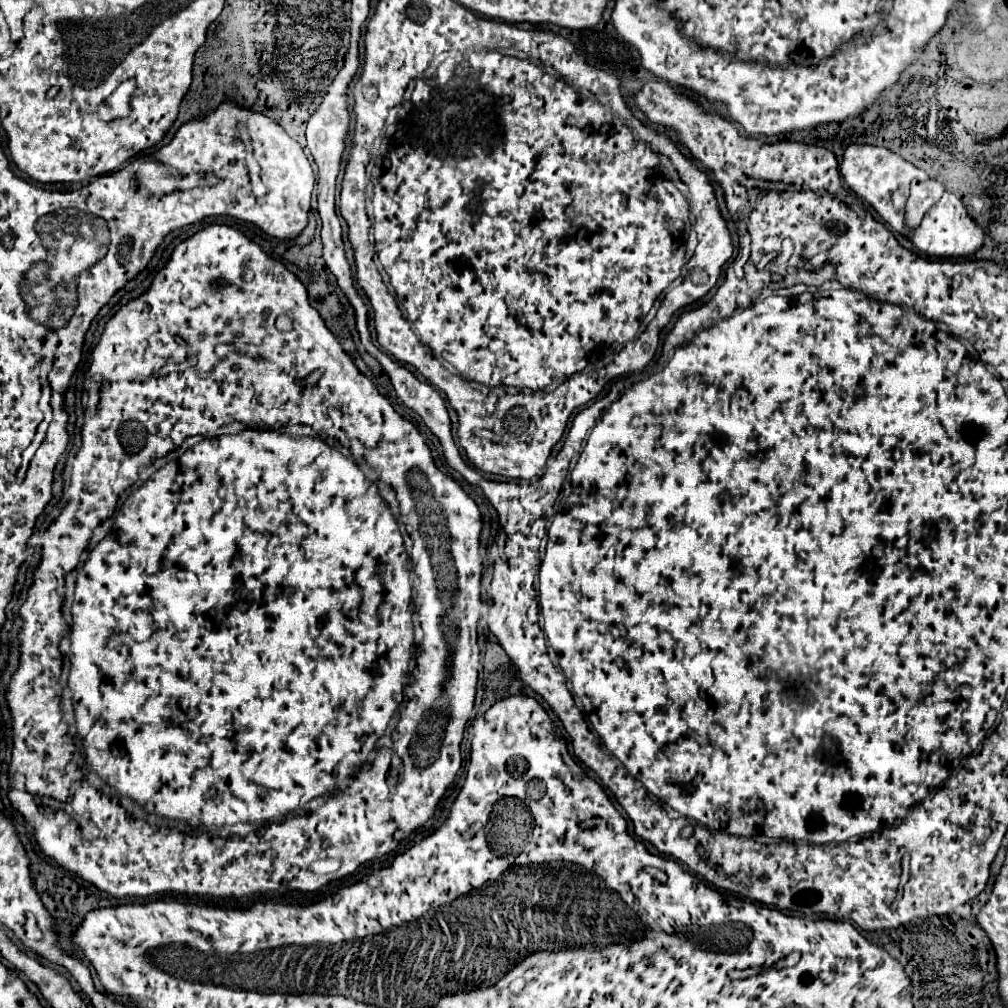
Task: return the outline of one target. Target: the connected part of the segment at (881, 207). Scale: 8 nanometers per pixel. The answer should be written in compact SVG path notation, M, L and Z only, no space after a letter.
M850 144L844 152L840 172L846 180L846 184L860 198L870 202L870 206L880 214L880 218L888 226L892 226L896 232L904 230L904 206L906 206L906 200L910 194L912 180L928 178L928 174L924 170L912 166L910 162L906 162L898 154L890 152L888 148L878 148L878 146L870 146L870 144Z

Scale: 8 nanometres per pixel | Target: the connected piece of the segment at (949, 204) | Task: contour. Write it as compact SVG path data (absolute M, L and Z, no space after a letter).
M944 192L944 196L938 200L938 204L934 204L922 224L914 230L914 234L910 236L912 244L928 254L930 258L956 258L956 256L968 256L976 250L980 250L982 242L984 242L984 230L968 216L964 204L950 192Z

